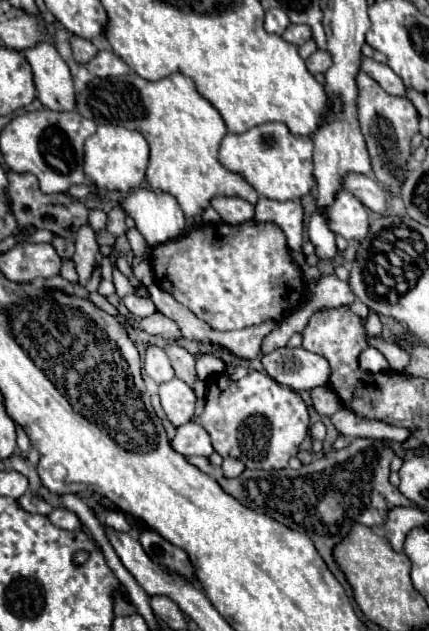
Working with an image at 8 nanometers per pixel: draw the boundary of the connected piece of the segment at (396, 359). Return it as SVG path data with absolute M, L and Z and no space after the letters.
M368 335L368 343L370 347L377 348L384 355L389 367L394 371L401 372L408 365L410 355L398 345L370 335Z

